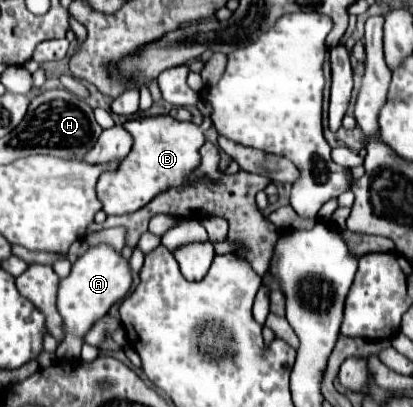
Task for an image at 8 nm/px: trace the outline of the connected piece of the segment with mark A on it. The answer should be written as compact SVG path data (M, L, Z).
M95 246L83 254L71 268L71 274L61 280L57 292L57 310L63 318L63 342L59 344L61 360L79 360L81 346L85 344L85 334L95 326L97 320L107 316L109 308L123 300L131 288L131 268L129 262L117 254L111 246Z

